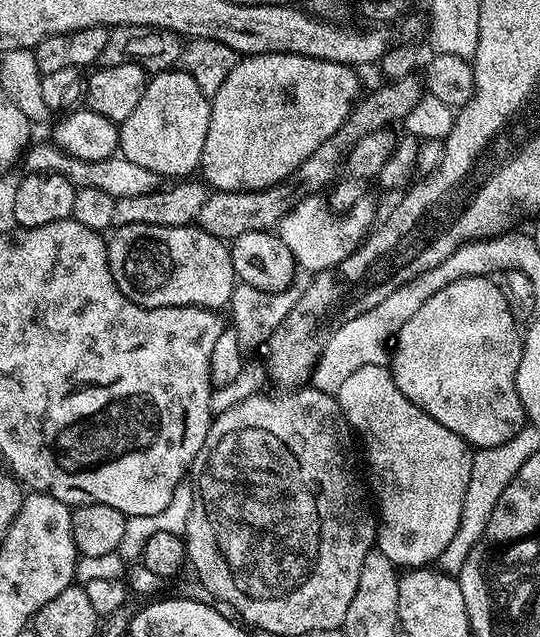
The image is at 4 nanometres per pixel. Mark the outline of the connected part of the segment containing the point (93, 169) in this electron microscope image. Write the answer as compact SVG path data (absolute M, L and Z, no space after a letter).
M45 140L29 145L22 158L23 169L30 174L61 174L79 188L102 188L102 192L110 192L115 198L126 196L144 196L146 192L161 189L162 179L159 174L150 172L150 168L142 168L138 164L126 160L122 156L113 156L106 160L78 160L66 152L62 152L51 141Z

